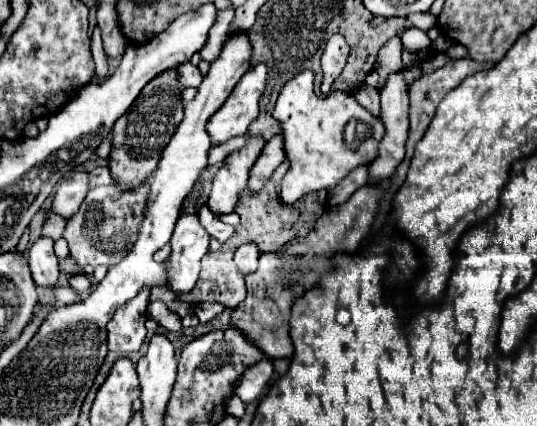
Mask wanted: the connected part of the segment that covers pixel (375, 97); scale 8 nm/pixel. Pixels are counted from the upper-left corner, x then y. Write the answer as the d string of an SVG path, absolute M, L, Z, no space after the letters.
M361 85L361 87L353 93L353 97L355 97L365 109L369 109L373 115L379 115L381 103L379 103L379 91L377 91L375 87Z

